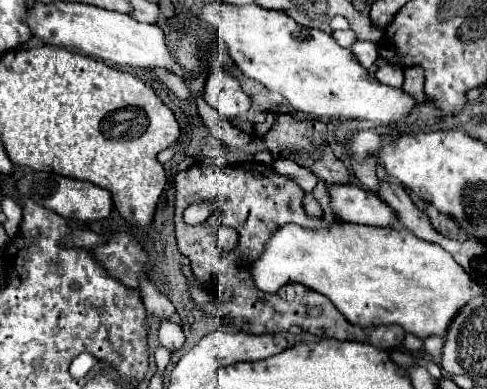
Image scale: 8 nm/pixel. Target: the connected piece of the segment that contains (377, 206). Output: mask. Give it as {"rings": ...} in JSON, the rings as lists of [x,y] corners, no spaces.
{"rings":[[[328,184],[330,204],[334,214],[352,224],[370,226],[396,226],[398,218],[390,206],[370,190],[362,190],[354,184]]]}

